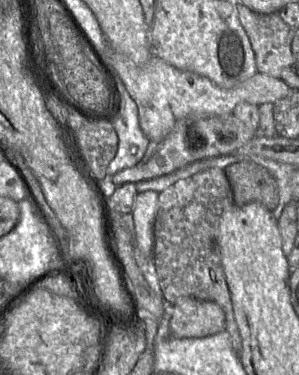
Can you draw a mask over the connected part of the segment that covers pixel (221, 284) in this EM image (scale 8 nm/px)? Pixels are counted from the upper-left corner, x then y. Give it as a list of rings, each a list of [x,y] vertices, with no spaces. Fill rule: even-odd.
[[[209,168],[180,179],[158,193],[153,261],[167,302],[174,304],[181,297],[192,297],[212,301],[220,306],[225,314],[225,330],[230,334],[233,350],[240,358],[241,335],[235,320],[219,245],[221,217],[233,204],[232,187],[221,168]]]

